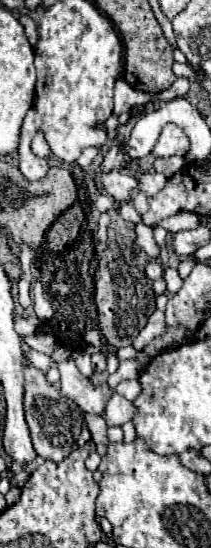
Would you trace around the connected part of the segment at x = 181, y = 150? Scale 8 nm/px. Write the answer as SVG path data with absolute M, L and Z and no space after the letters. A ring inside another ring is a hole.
M166 124L162 128L162 134L160 134L160 138L158 138L152 154L156 158L168 158L168 156L176 156L176 154L184 156L188 152L188 148L190 146L188 146L186 134L178 126Z

